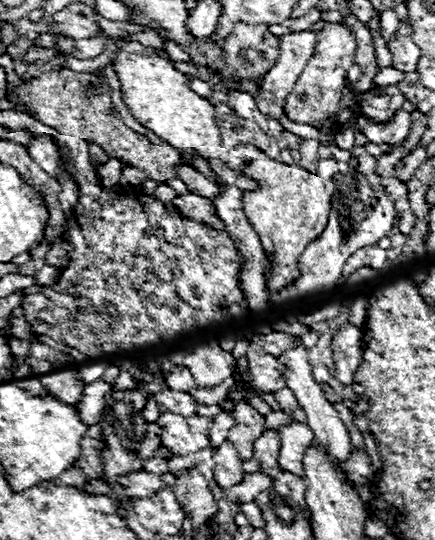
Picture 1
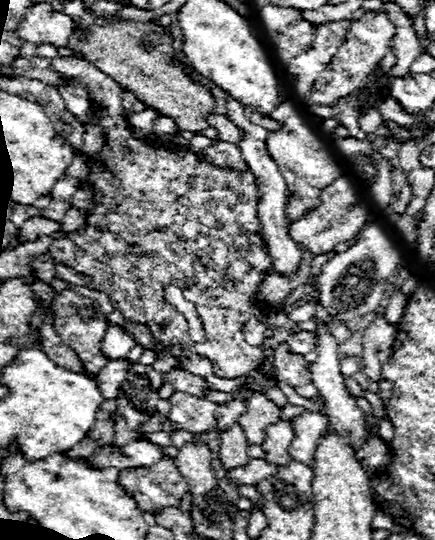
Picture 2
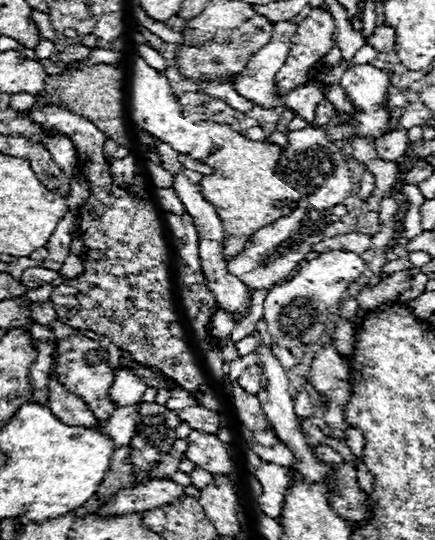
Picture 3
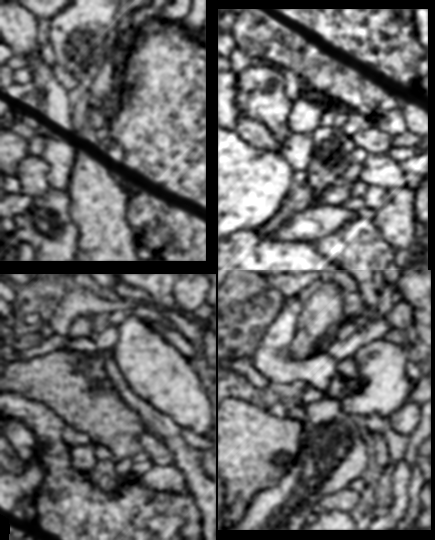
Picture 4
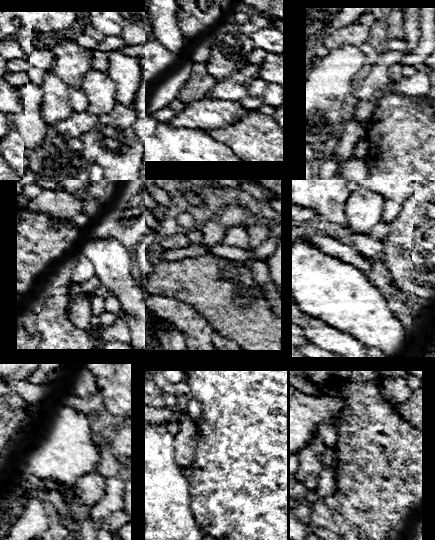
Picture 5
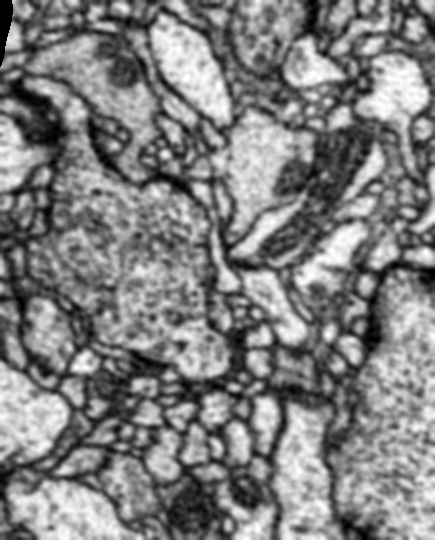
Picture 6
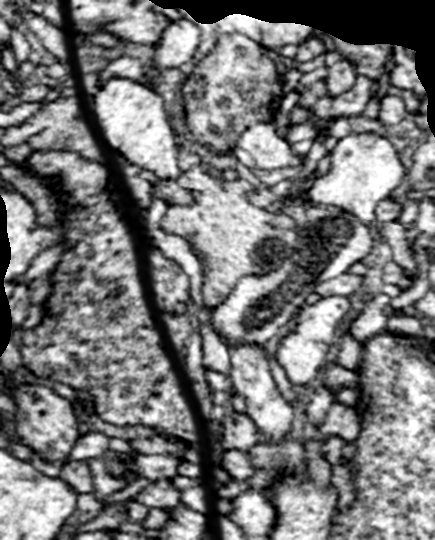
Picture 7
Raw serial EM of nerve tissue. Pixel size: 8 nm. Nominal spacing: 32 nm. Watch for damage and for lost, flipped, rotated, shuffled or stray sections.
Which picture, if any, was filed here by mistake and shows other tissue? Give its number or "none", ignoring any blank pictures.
none

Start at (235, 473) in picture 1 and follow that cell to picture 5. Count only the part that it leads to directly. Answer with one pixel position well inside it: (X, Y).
(56, 105)

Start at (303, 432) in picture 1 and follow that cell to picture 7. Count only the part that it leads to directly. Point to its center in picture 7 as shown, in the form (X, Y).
(251, 511)

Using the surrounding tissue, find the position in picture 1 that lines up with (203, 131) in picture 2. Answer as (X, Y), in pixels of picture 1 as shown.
(167, 181)

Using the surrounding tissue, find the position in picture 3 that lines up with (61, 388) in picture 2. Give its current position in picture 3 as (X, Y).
(69, 444)

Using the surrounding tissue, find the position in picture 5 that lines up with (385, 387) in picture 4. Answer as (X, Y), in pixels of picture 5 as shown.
(65, 450)

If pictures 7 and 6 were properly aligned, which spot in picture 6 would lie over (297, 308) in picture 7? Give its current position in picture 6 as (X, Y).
(313, 238)

